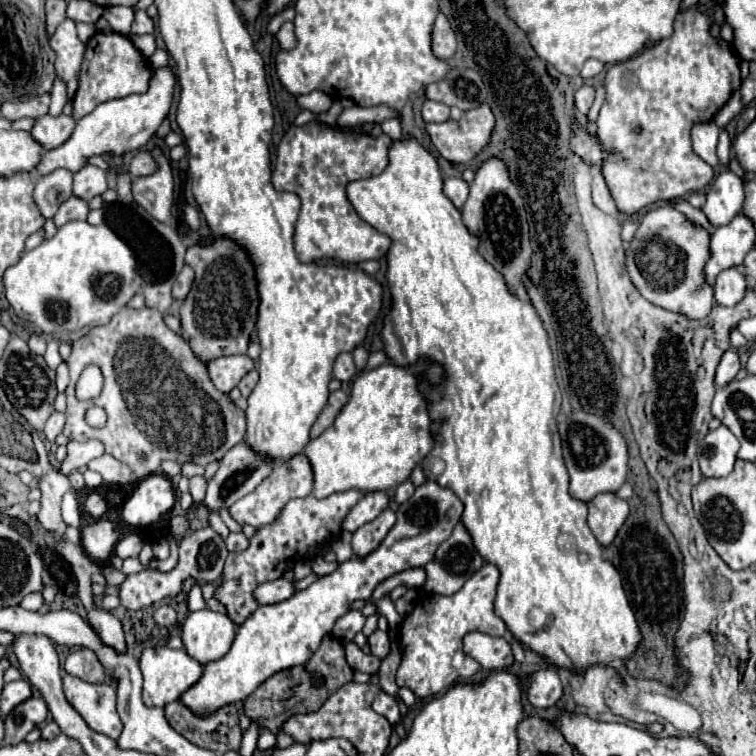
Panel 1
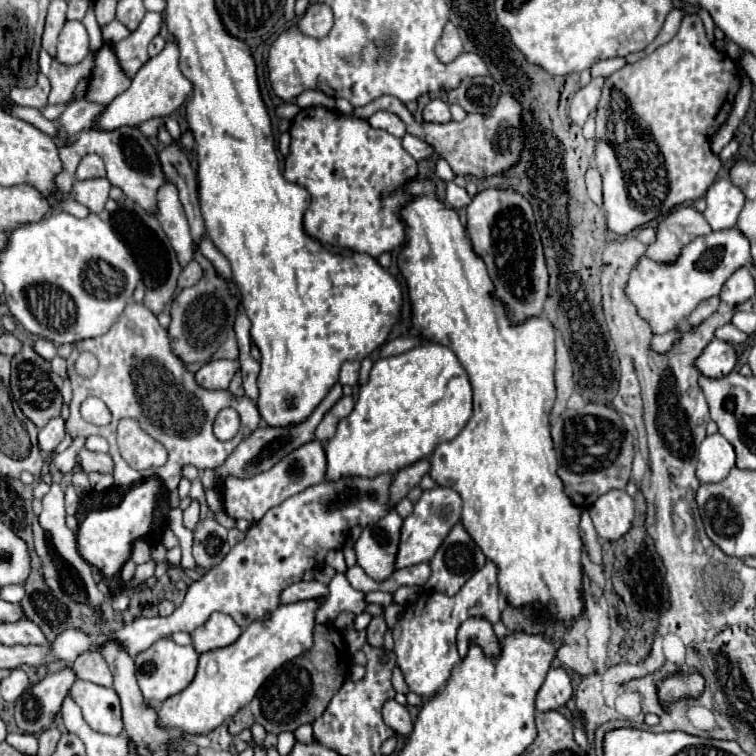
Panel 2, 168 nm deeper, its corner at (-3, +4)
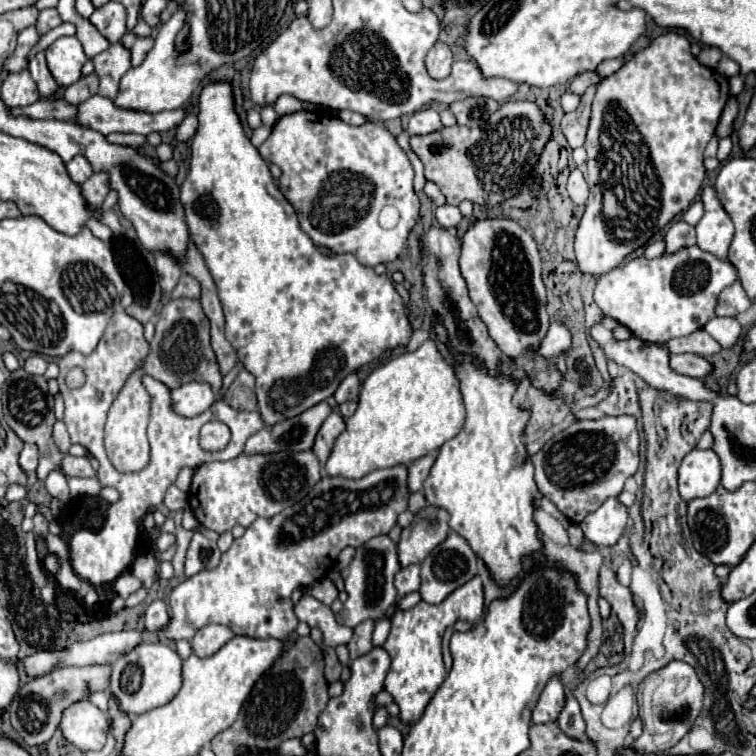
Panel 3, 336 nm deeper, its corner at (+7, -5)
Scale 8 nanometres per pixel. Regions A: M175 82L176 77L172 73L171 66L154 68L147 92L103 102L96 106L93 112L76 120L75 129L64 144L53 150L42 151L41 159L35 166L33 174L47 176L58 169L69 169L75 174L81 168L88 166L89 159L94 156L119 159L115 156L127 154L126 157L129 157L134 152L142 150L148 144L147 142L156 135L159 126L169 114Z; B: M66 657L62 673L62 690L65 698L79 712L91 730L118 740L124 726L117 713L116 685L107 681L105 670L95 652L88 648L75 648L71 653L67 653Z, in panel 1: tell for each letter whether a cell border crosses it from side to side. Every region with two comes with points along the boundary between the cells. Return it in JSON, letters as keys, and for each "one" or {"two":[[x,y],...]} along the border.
{"A":"one","B":{"two":[[63,672],[67,671],[72,675],[95,683],[106,681]]}}

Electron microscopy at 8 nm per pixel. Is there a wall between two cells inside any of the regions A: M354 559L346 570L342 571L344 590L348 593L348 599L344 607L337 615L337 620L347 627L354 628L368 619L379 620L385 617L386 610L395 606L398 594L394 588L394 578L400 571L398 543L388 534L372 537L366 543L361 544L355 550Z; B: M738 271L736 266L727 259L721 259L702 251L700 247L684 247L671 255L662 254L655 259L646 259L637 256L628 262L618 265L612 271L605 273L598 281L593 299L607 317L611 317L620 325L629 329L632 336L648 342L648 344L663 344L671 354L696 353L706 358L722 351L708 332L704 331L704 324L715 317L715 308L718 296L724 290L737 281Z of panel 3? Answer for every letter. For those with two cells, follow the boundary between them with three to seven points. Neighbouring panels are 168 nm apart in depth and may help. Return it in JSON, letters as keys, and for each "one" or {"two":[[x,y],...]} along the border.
{"A":"one","B":{"two":[[703,328],[698,328],[683,336],[670,338],[663,344]]}}

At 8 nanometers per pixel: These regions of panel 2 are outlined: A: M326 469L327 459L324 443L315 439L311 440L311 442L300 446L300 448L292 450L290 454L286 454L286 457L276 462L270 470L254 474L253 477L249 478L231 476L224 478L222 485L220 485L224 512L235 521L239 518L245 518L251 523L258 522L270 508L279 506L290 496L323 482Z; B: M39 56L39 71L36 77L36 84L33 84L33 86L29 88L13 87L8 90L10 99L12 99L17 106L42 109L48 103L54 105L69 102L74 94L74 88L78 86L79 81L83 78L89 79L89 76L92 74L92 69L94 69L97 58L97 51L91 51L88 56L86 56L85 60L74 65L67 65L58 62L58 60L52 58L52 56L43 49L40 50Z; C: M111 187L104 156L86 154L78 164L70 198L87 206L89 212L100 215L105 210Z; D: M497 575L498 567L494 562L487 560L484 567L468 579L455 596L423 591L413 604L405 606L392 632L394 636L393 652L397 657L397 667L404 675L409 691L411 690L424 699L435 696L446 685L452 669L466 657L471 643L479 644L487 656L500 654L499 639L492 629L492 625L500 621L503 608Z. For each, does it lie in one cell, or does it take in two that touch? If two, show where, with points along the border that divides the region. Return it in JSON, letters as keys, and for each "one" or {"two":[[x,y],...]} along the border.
{"A":"one","B":{"two":[[38,71],[49,80],[50,89],[47,98],[49,102]]},"C":{"two":[[106,177],[92,177],[85,180],[75,179]]},"D":{"two":[[491,625],[480,616],[471,616],[457,628],[455,644],[457,653],[462,658]]}}

